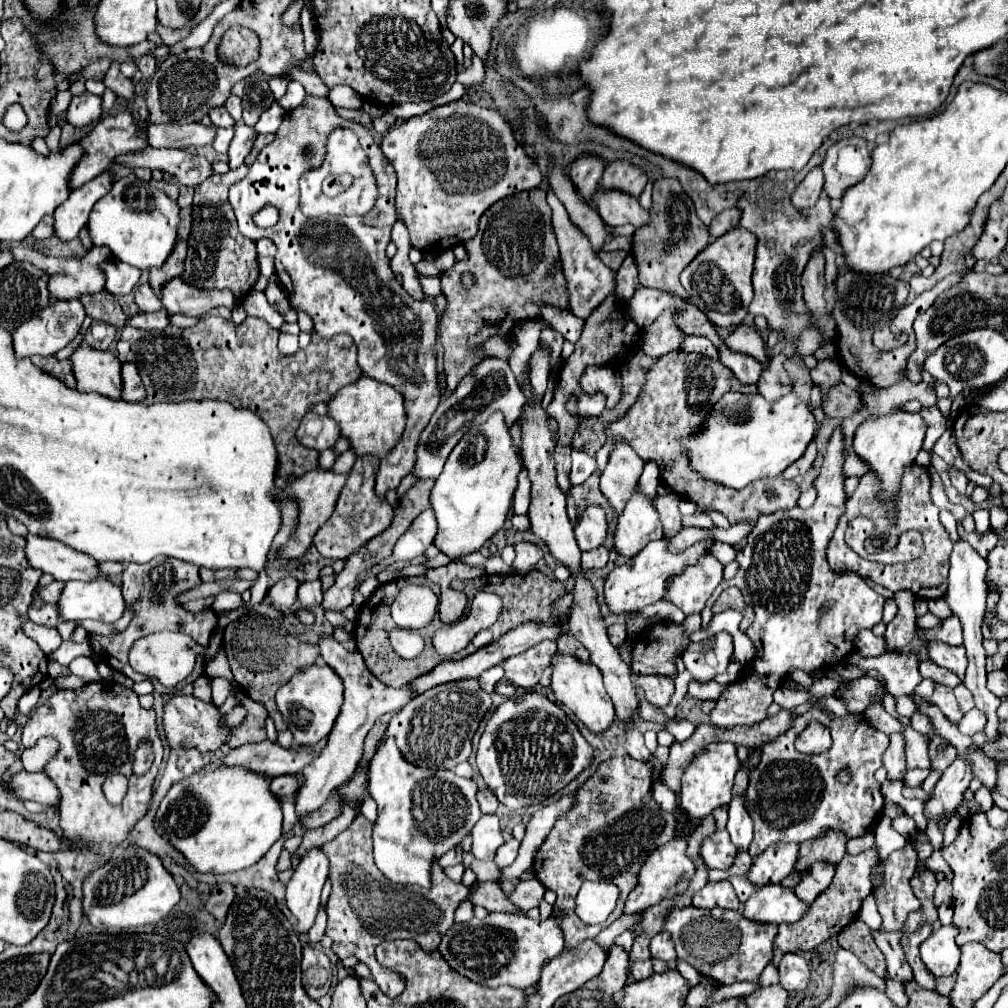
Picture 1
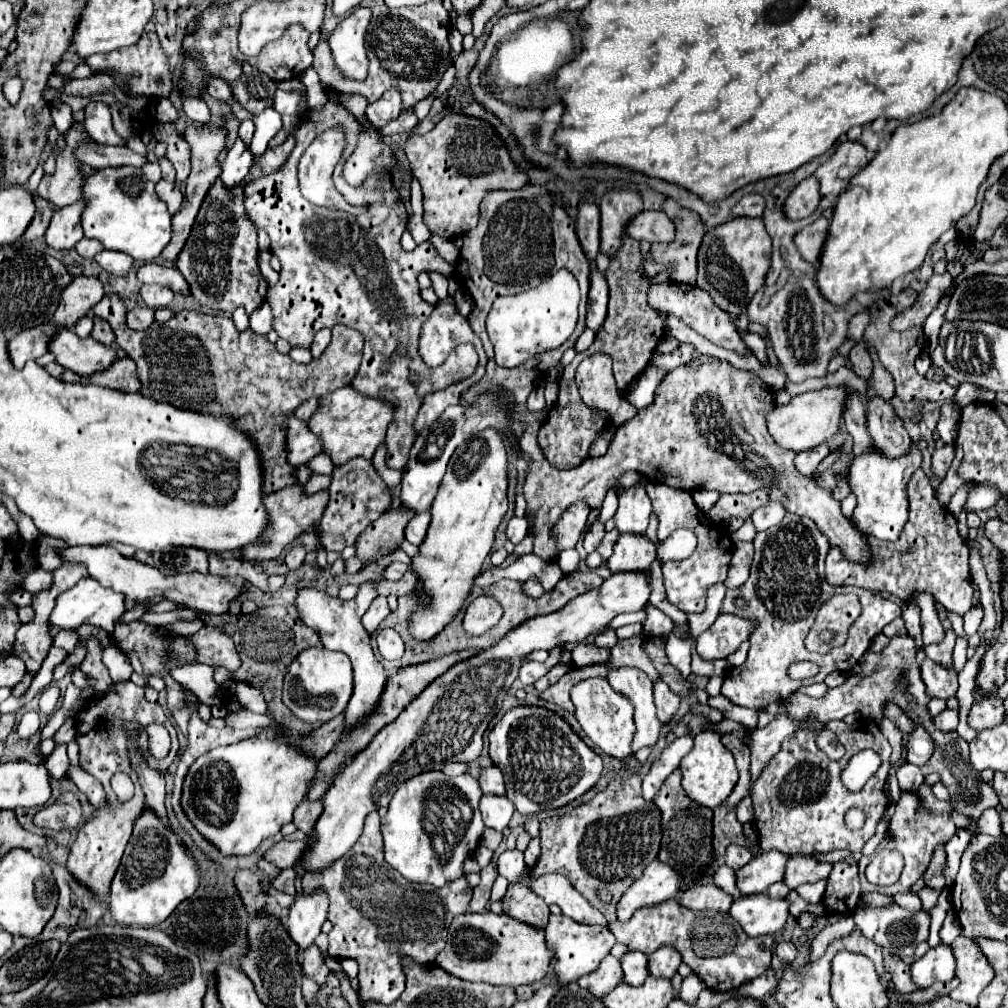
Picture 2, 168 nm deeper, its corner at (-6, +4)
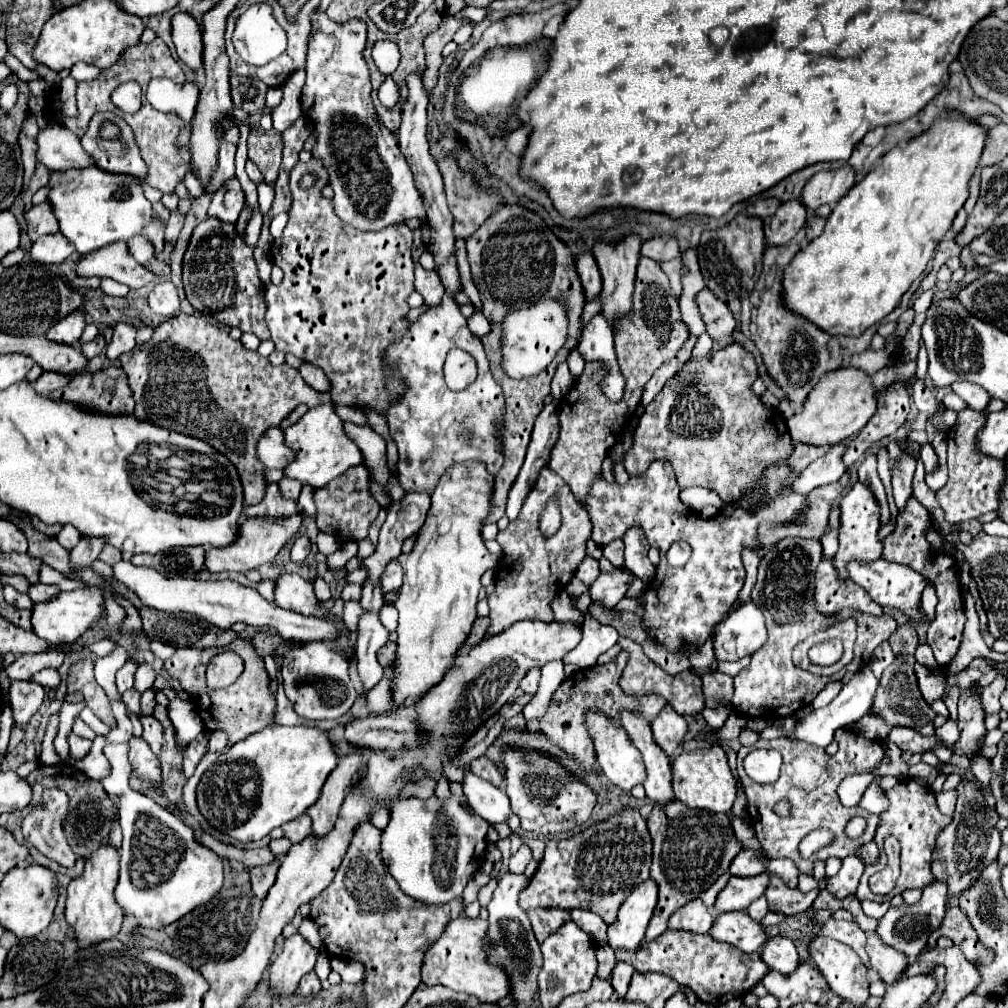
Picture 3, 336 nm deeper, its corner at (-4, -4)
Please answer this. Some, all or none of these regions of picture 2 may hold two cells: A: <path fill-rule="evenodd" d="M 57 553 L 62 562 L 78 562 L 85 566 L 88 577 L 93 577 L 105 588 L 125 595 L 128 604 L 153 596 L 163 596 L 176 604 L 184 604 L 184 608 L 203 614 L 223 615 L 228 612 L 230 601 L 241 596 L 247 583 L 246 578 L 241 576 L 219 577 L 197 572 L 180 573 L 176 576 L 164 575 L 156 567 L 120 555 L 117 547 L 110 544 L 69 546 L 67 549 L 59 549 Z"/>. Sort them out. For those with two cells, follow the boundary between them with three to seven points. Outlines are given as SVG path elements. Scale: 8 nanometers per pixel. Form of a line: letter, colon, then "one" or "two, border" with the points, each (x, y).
A: one

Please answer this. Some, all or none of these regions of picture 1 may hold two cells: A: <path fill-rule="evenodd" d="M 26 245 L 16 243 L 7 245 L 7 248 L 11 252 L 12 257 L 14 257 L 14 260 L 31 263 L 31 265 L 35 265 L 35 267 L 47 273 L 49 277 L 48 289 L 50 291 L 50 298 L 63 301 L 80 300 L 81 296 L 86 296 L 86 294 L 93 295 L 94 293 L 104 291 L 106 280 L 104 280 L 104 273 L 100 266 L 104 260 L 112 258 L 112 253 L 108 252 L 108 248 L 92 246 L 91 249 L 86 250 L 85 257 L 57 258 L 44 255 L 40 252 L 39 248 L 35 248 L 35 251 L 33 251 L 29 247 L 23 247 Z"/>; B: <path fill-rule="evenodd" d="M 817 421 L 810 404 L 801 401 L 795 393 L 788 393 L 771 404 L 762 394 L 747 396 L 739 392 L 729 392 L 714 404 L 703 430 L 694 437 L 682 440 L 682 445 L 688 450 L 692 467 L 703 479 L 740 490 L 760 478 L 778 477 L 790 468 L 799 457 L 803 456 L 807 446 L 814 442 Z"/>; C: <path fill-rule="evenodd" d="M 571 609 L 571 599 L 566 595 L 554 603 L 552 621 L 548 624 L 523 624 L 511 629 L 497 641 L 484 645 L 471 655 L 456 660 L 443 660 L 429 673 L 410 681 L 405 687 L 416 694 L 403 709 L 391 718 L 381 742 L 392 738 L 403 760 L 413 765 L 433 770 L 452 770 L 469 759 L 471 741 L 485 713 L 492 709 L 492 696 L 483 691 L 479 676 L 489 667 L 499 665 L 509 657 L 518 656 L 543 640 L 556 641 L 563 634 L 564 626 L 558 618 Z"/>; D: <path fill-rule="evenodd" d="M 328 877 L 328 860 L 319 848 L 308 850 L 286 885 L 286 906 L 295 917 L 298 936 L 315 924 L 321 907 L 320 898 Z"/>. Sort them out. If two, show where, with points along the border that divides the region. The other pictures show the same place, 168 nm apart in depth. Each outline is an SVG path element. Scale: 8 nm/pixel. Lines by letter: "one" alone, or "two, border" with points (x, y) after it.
A: one
B: one
C: two, border (477, 678), (459, 678), (442, 682), (416, 694)
D: one

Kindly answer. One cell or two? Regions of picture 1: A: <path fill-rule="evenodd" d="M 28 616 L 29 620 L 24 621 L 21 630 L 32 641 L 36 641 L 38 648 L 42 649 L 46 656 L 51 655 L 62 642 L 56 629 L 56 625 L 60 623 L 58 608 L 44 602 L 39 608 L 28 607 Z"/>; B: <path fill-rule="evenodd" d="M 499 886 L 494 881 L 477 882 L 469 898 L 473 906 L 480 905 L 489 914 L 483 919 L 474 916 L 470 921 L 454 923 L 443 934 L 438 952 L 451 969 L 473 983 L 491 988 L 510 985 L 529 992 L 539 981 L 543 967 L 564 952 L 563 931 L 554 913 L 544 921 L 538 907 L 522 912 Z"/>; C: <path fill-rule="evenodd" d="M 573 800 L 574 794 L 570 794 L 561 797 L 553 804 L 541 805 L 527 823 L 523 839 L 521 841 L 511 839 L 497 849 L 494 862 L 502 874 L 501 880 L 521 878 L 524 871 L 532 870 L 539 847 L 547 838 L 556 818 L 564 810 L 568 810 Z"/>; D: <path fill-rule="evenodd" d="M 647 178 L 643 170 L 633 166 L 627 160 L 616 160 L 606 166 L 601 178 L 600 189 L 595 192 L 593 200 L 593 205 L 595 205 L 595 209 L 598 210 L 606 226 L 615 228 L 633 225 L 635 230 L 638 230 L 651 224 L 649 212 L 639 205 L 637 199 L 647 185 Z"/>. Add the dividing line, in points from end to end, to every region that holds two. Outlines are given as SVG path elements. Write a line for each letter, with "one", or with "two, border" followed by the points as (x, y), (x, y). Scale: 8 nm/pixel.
A: two, border (29, 620), (42, 623), (55, 626)
B: two, border (489, 912), (506, 912), (522, 912)
C: two, border (520, 841), (514, 860), (500, 870)
D: two, border (601, 187), (603, 191), (622, 191), (636, 198)

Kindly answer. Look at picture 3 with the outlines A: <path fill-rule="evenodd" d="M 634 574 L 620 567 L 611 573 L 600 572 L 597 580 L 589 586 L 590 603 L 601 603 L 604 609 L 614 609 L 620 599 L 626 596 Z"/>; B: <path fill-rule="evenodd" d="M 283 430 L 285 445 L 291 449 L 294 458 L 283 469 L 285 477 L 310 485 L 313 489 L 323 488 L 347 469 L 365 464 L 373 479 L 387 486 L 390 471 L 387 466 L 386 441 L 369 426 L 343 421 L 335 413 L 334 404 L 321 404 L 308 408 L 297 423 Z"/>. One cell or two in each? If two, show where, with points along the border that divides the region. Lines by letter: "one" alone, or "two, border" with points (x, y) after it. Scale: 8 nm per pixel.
A: one
B: two, border (344, 421), (342, 429), (356, 444), (362, 454), (364, 463)

